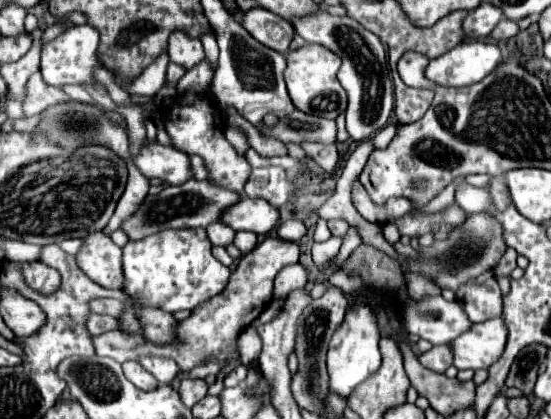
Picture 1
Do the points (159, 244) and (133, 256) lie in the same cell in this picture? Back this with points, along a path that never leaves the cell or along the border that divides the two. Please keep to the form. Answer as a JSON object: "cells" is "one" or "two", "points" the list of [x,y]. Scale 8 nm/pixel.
{"cells":"one","points":[[153,251]]}

